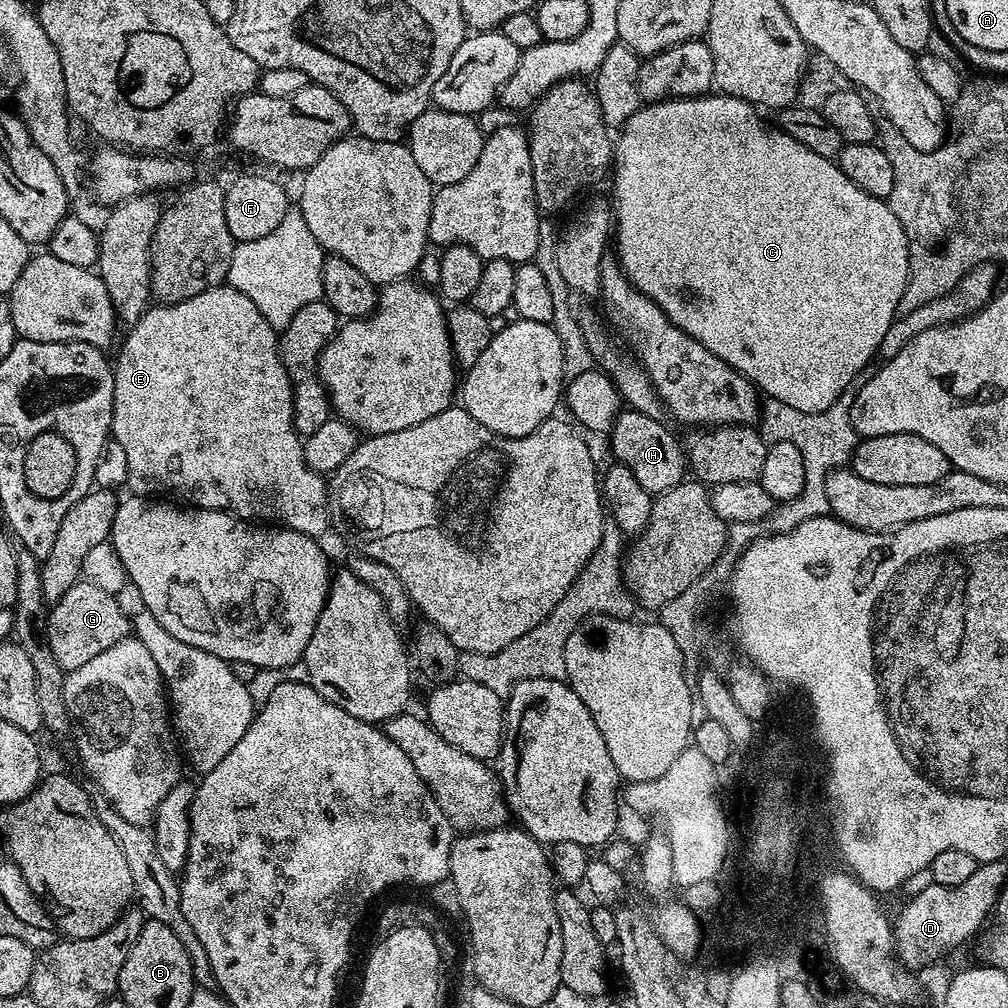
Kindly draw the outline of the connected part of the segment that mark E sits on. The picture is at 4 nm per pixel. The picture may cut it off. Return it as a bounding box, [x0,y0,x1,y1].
[110,286,330,538]

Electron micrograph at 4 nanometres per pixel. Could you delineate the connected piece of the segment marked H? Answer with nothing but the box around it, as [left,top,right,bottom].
[610,410,686,494]

